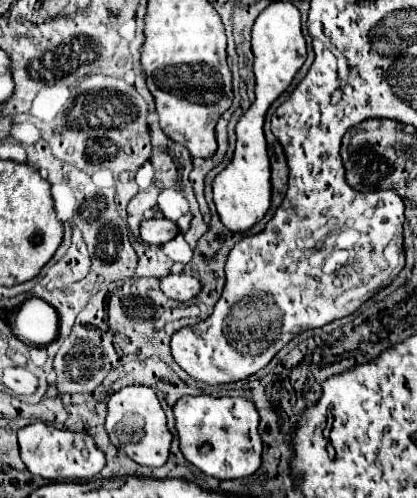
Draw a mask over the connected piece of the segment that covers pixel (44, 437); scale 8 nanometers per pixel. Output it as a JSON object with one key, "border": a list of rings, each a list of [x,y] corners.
{"border":[[[36,422],[20,428],[18,442],[20,442],[20,456],[26,468],[34,476],[42,476],[46,480],[66,480],[66,478],[88,480],[100,474],[100,470],[106,466],[106,454],[96,446],[92,436],[58,430],[44,422]]]}

